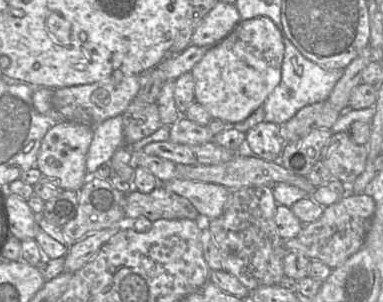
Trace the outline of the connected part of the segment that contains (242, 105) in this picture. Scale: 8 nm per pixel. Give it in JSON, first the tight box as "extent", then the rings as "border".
{"extent":[190,16,284,125],"border":[[[263,16],[248,20],[240,20],[238,24],[235,26],[235,28],[223,40],[211,46],[207,50],[203,58],[190,71],[195,81],[194,88],[195,101],[204,106],[209,111],[213,119],[221,119],[222,121],[230,125],[241,123],[246,118],[248,118],[257,108],[263,105],[268,95],[280,83],[283,58],[284,43],[282,41],[281,34],[279,32],[279,29],[276,27],[276,25],[269,17]]]}

